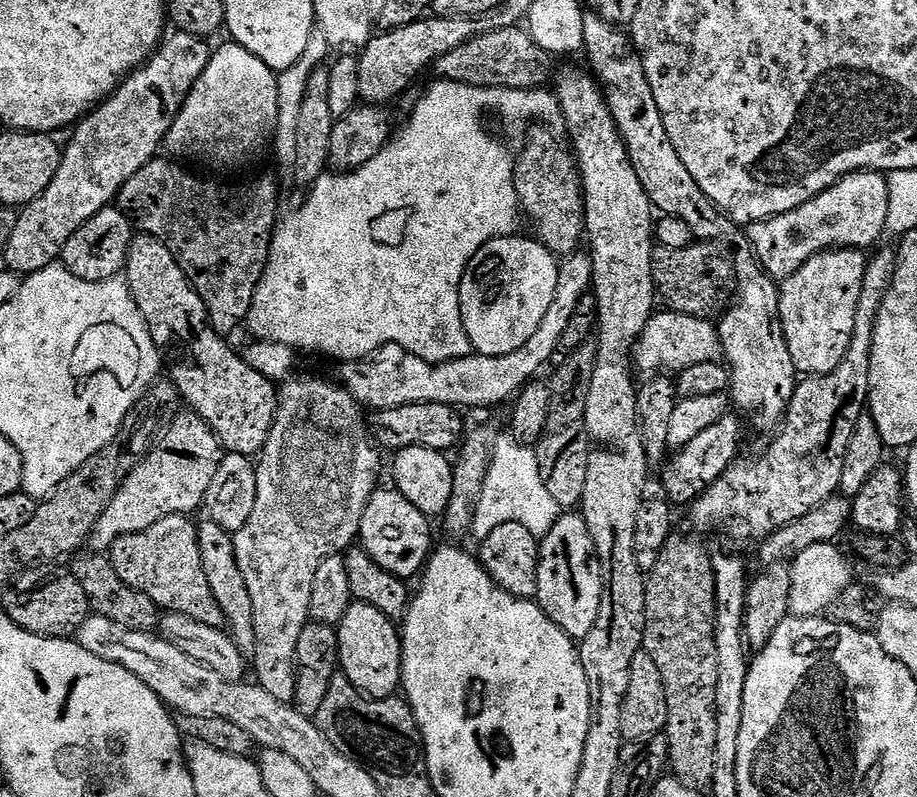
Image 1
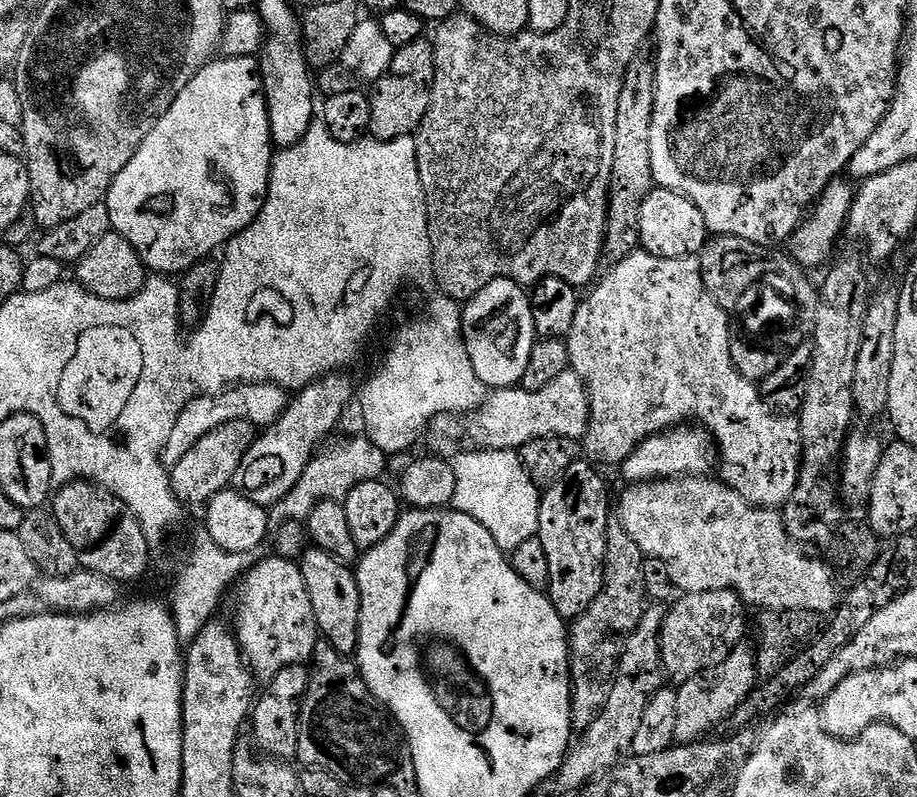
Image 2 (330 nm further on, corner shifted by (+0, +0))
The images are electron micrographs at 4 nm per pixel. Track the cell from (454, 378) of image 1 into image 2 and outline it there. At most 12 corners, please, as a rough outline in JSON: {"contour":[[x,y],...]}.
{"contour":[[243,382],[179,409],[164,447],[171,470],[210,430],[263,430],[288,409],[279,383]]}

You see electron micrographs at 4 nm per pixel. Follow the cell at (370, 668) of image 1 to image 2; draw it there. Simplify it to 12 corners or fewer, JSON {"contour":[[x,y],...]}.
{"contour":[[315,546],[299,557],[319,635],[355,653],[355,571]]}

